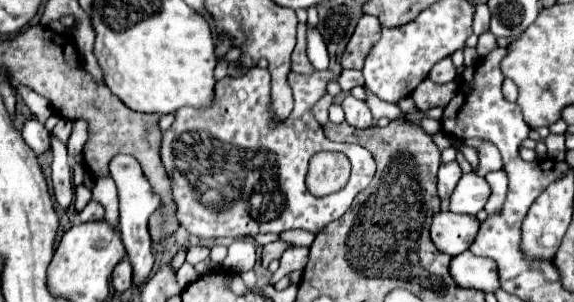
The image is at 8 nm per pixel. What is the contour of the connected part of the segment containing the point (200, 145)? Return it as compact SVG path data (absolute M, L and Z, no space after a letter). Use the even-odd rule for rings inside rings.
M253 67L235 77L223 77L217 81L213 103L197 111L195 107L181 107L173 125L163 135L161 145L161 161L165 171L173 183L173 199L177 203L177 219L179 223L201 241L219 239L219 237L247 237L259 233L283 233L287 229L305 229L311 233L321 231L327 223L339 219L353 203L355 195L361 193L373 179L375 159L361 145L349 143L333 143L325 137L323 127L313 117L313 105L327 93L327 83L339 81L339 75L331 71L315 71L311 75L289 73L287 77L293 95L295 95L295 111L285 123L271 125L269 121L269 71ZM317 151L339 151L347 155L351 161L351 177L345 189L327 197L309 195L305 185L307 163Z

